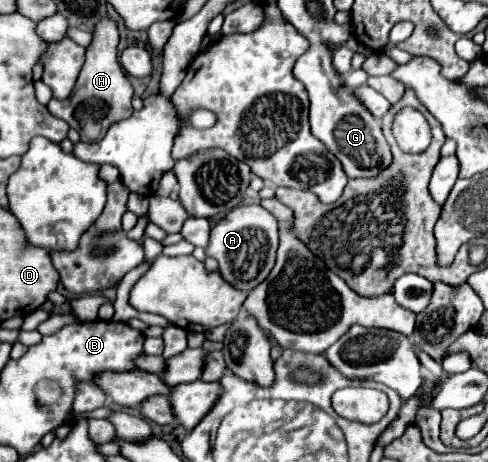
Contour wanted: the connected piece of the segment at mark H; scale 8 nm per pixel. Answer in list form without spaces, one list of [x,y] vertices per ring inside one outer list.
[[[105,16],[93,28],[93,40],[87,48],[87,60],[83,64],[73,94],[67,100],[51,98],[51,102],[47,104],[49,112],[65,120],[71,128],[75,128],[81,134],[83,142],[99,140],[107,132],[107,128],[111,128],[111,124],[117,124],[119,120],[127,120],[133,114],[133,106],[131,106],[133,86],[129,84],[127,76],[123,74],[117,62],[117,44],[119,44],[117,22]]]

